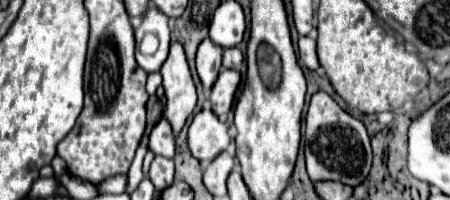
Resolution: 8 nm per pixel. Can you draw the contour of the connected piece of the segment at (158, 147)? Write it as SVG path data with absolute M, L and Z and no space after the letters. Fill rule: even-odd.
M161 117L161 121L153 127L151 137L149 137L149 149L155 155L163 155L169 159L175 155L175 135L165 117Z

